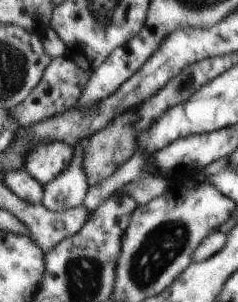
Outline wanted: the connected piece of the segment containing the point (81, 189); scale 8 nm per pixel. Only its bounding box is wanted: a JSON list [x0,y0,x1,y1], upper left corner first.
[42,144,90,212]

